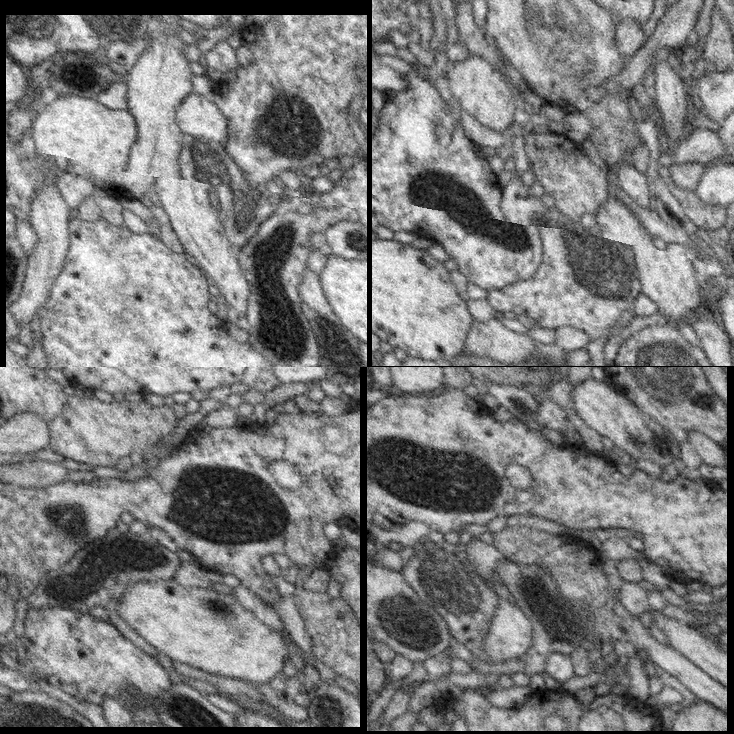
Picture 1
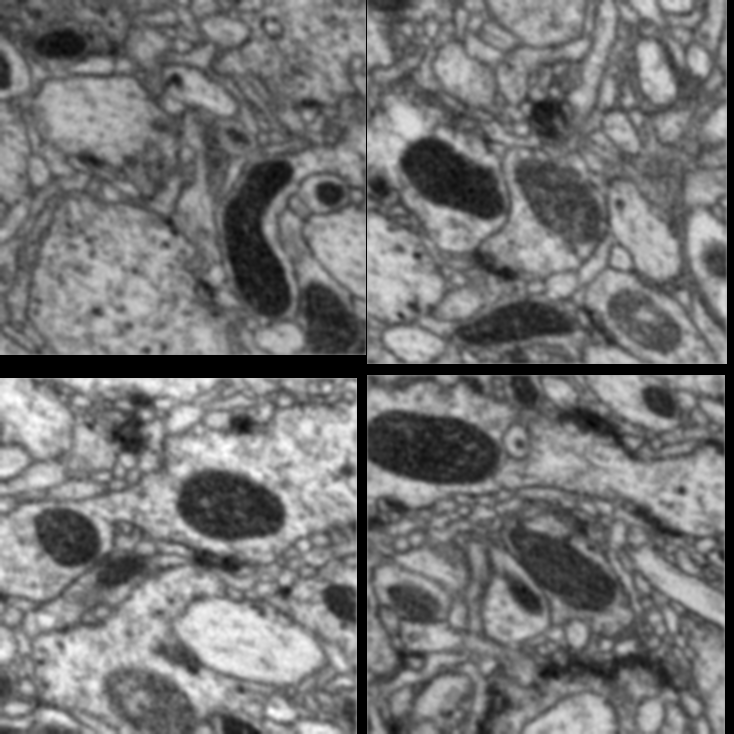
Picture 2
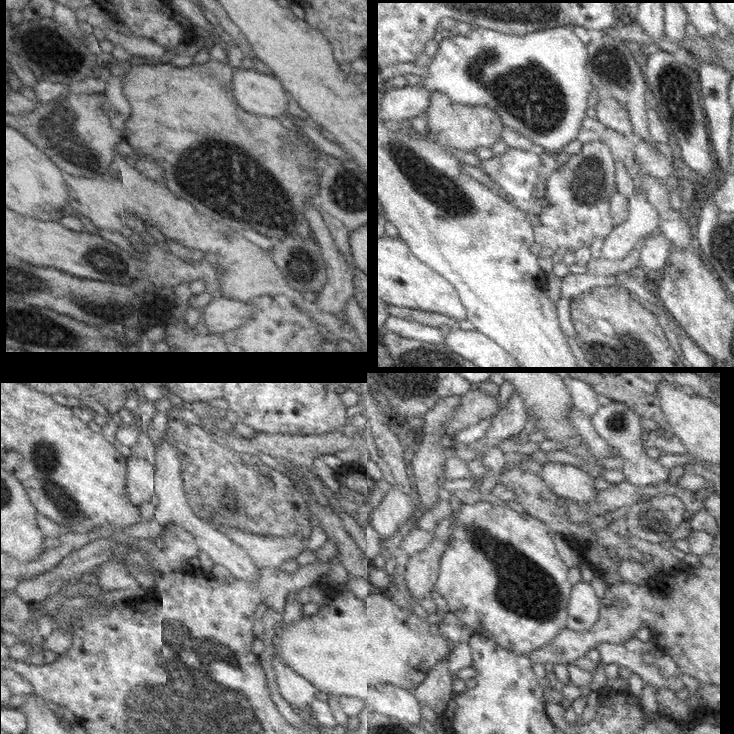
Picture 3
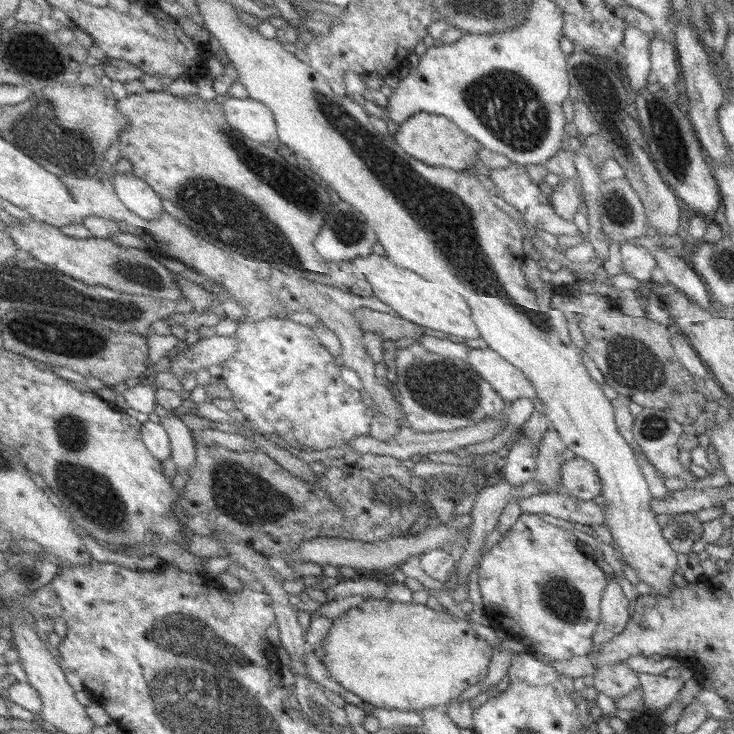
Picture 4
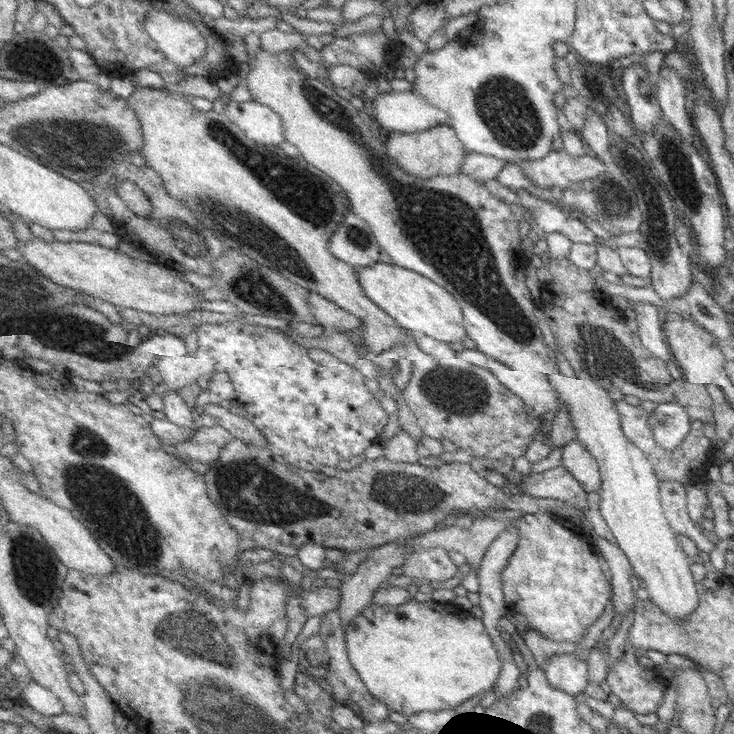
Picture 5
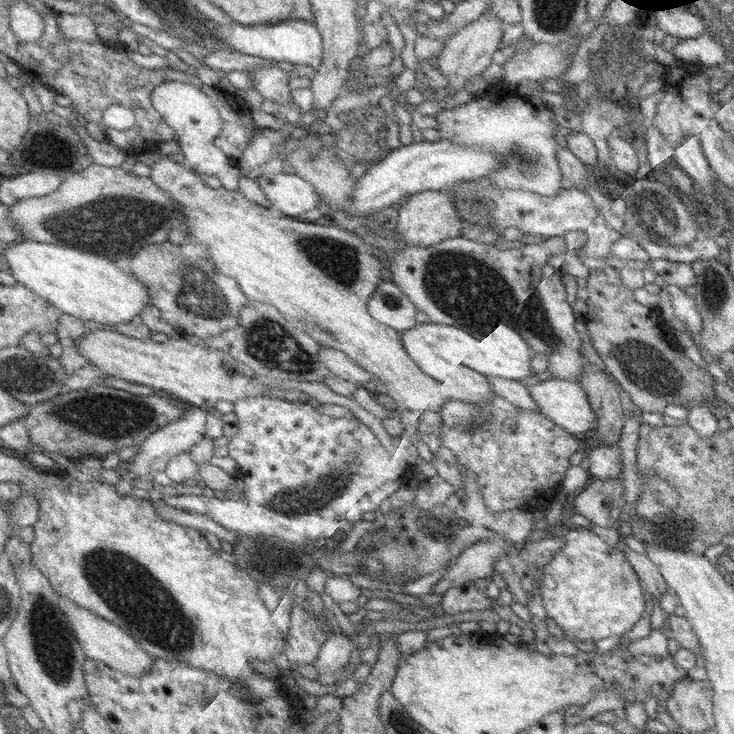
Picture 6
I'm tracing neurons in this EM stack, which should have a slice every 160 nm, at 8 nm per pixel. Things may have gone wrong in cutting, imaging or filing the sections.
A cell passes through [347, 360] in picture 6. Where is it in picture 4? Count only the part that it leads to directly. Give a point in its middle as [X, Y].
[390, 327]

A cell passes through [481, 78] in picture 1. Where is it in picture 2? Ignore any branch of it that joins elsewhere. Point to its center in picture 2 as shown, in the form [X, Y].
[471, 82]

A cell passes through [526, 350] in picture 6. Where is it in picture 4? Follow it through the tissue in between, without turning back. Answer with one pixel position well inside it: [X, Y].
[426, 300]

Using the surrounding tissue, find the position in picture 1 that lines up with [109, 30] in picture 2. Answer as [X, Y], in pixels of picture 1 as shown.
[123, 60]

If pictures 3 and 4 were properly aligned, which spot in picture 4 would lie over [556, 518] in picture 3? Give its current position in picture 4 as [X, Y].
[584, 528]

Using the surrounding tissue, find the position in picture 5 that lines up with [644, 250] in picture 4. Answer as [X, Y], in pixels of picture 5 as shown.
[639, 251]

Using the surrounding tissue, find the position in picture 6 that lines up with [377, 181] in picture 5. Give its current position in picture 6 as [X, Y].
[396, 239]

